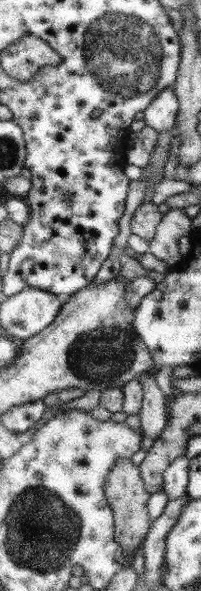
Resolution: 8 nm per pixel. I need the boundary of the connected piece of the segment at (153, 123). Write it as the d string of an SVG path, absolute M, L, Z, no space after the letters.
M167 87L142 112L142 121L157 133L168 131L175 125L177 109L178 102L176 96L173 94L173 89Z

